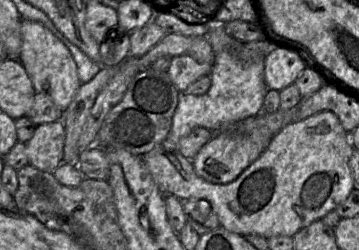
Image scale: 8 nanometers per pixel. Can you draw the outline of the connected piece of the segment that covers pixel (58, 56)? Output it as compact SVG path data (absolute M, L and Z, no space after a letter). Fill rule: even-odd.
M22 19L21 36L22 45L18 60L26 70L35 92L50 96L54 104L65 112L82 84L70 51L48 28L39 22Z

